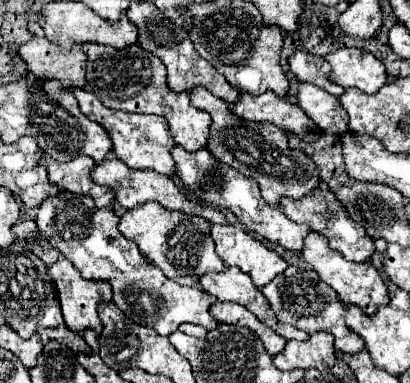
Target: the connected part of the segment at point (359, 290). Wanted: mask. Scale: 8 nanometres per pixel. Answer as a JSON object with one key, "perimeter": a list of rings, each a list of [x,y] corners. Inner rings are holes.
{"perimeter":[[[309,233],[305,237],[305,249],[301,251],[301,257],[309,265],[313,265],[313,269],[319,273],[319,277],[327,285],[331,285],[337,291],[339,299],[345,305],[357,305],[359,309],[363,309],[363,313],[369,315],[369,313],[375,313],[379,309],[379,305],[387,305],[389,299],[391,299],[387,285],[383,283],[379,271],[371,263],[353,263],[353,261],[347,261],[339,251],[329,249],[327,247],[327,239],[321,237],[319,233]]]}

